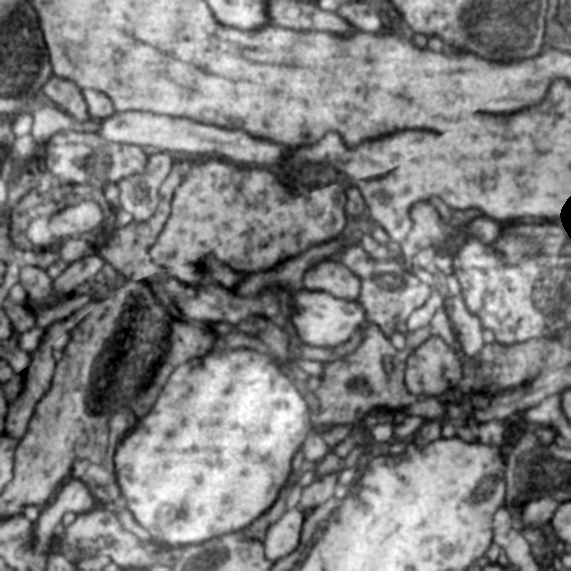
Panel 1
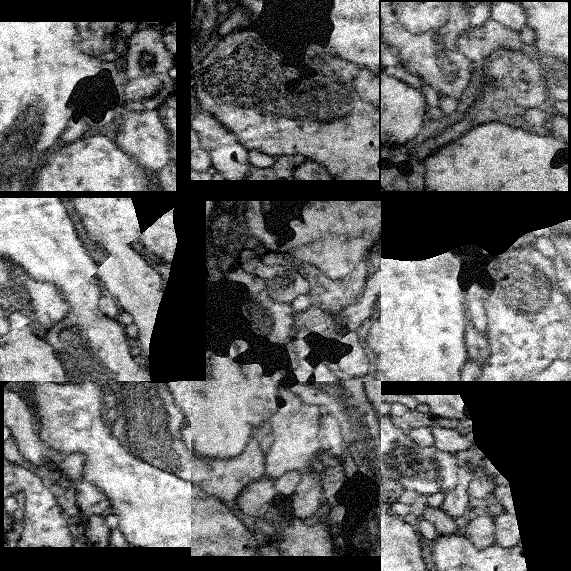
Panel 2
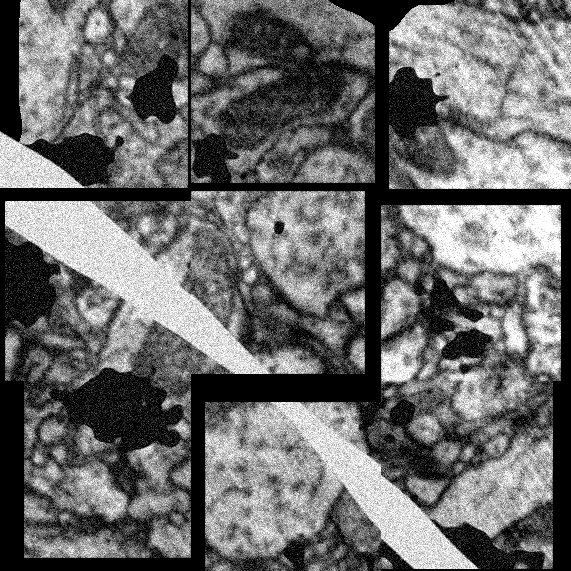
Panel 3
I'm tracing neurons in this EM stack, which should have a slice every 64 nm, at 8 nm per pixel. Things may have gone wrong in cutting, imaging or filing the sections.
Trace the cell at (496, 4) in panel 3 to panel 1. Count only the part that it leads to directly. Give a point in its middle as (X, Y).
(360, 15)

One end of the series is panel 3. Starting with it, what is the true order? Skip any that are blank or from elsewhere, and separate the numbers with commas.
3, 2, 1

